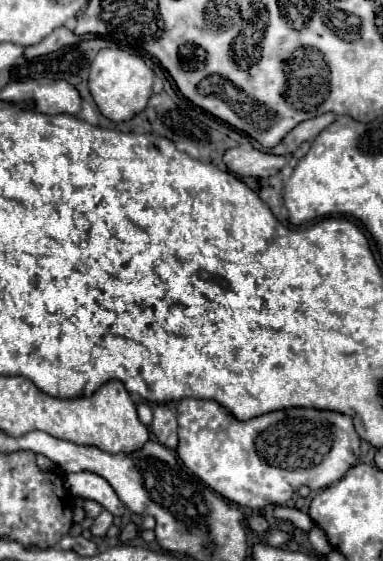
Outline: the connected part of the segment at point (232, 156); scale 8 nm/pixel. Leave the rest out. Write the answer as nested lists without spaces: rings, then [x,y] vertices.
[[[233,147],[229,151],[225,151],[223,161],[227,165],[227,169],[235,175],[241,177],[271,177],[275,173],[281,171],[281,167],[287,163],[287,157],[281,155],[271,155],[271,153],[263,153],[259,149],[241,149],[241,147]]]

